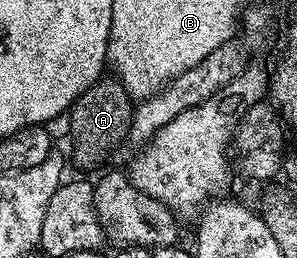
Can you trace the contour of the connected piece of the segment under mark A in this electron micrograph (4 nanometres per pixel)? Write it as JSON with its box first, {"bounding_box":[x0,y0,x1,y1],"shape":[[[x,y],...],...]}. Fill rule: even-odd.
{"bounding_box":[69,78,135,168],"shape":[[[99,78],[94,85],[75,100],[69,109],[70,136],[74,139],[74,160],[82,168],[94,168],[109,158],[122,144],[122,139],[132,132],[135,101],[122,81],[117,78]]]}

